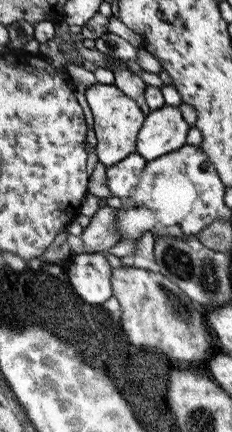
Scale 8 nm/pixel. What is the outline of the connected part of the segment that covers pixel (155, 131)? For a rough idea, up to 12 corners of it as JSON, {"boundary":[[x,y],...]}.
{"boundary":[[170,105],[151,110],[136,153],[146,161],[189,143],[191,127]]}

